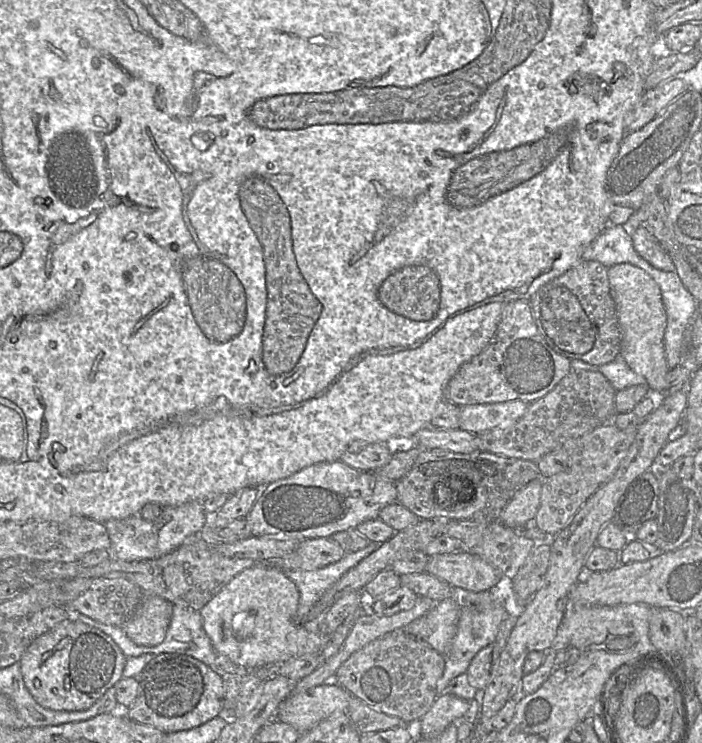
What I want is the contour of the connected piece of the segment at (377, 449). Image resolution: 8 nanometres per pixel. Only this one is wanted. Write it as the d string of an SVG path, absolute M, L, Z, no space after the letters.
M355 441L341 456L348 466L364 472L376 472L389 463L392 453L382 443Z

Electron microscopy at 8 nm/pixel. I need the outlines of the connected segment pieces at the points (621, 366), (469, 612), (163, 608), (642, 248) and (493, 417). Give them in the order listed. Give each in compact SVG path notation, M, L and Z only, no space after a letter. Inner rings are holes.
M619 355L612 362L601 366L591 365L577 359L573 359L570 362L570 370L588 370L600 372L608 379L616 391L623 390L634 385L647 384L646 379L634 372L627 365L626 361L621 355Z
M502 576L500 581L488 590L476 593L463 593L456 591L454 596L460 598L460 616L457 633L447 653L442 655L445 660L444 672L436 684L436 697L444 693L449 682L467 671L472 658L484 647L495 641L499 624L508 615L504 609L504 601L511 593L512 578ZM461 601L463 606L461 607Z
M145 594L134 616L122 627L137 645L156 646L165 639L173 613L173 603Z
M644 225L631 231L630 235L634 249L649 264L665 272L675 271L669 255Z
M522 400L463 405L459 409L459 428L473 434L506 428L525 414L528 405Z

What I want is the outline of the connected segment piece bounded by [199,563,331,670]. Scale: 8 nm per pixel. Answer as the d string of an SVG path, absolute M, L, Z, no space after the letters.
M259 563L236 575L199 613L215 650L249 670L320 653L331 635L309 631L295 623L299 603L296 585L275 566Z

